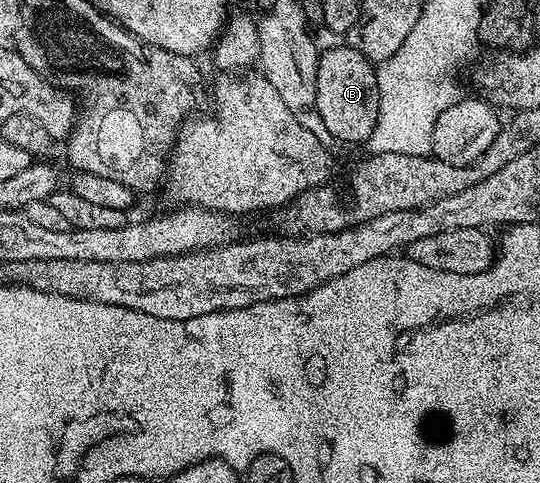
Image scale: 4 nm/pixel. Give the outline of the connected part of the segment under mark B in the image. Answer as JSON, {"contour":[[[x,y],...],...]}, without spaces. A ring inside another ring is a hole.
{"contour":[[[341,45],[320,51],[318,85],[314,108],[325,132],[340,143],[367,144],[378,121],[378,77],[376,67],[353,47]]]}

